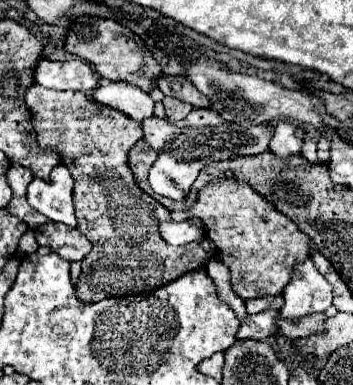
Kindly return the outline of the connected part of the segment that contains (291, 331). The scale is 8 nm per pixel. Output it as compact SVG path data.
M311 313L309 317L303 317L299 321L287 321L281 315L277 315L275 327L277 327L277 335L283 335L287 339L301 339L311 333L317 333L319 325L323 325L323 321L325 321L323 313Z

